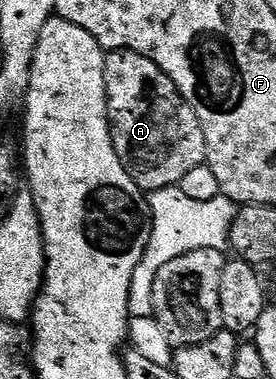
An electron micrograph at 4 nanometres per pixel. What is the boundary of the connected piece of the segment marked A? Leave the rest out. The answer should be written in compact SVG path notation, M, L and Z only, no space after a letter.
M109 51L104 56L104 80L108 86L108 128L112 130L112 144L118 153L118 161L122 161L126 173L130 173L130 177L139 185L141 191L151 193L153 191L161 191L167 187L177 186L186 173L206 163L208 157L206 137L204 136L202 125L194 113L194 109L190 109L188 102L178 93L174 81L170 81L170 77L166 77L164 70L154 61L150 61L150 57L146 57L142 53L134 53L133 51Z

